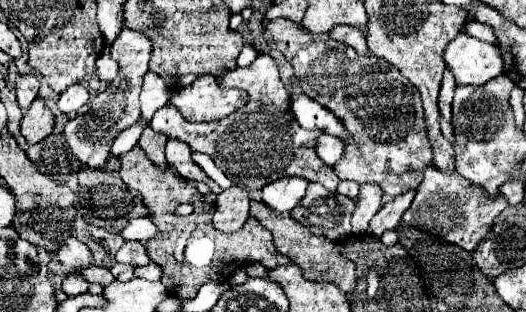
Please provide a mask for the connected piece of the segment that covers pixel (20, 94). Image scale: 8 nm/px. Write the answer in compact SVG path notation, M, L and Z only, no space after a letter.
M20 75L16 79L16 101L20 109L30 107L30 103L38 97L38 79L32 75Z

